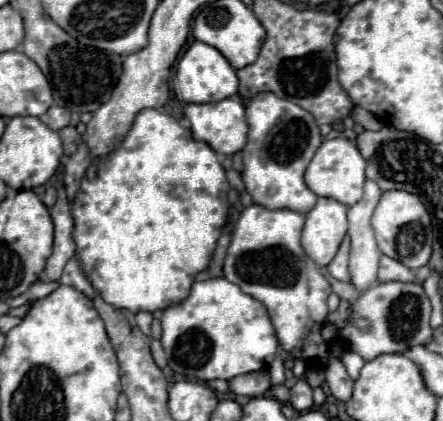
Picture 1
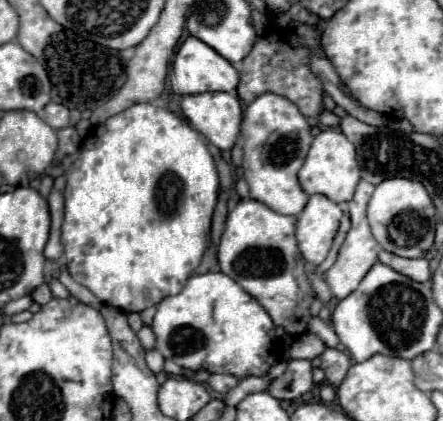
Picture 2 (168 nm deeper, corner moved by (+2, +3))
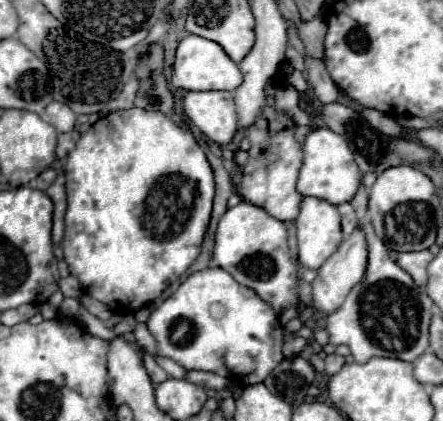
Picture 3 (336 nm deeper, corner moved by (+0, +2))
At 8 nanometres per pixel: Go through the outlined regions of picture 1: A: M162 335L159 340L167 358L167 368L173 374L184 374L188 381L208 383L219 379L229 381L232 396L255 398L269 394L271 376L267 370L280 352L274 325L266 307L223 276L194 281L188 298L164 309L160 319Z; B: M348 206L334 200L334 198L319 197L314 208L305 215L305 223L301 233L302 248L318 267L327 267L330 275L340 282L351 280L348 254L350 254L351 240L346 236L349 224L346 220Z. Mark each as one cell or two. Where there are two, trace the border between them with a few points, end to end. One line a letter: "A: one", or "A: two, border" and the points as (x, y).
A: two, border (266, 369), (242, 373), (229, 381)
B: two, border (346, 236), (339, 244), (335, 255), (327, 264), (327, 267)

